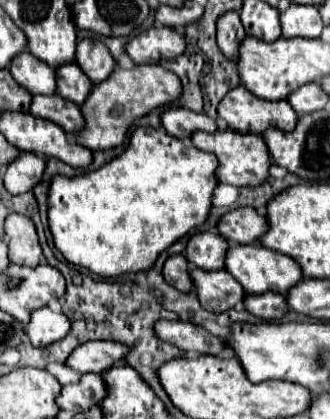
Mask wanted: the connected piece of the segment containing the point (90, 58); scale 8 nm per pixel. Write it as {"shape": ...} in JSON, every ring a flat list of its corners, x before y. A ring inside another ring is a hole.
{"shape":[[81,39,77,43,75,63,93,83,101,83,101,79,107,79,109,71,113,71,115,67,115,59,111,57,109,49,97,39]]}

